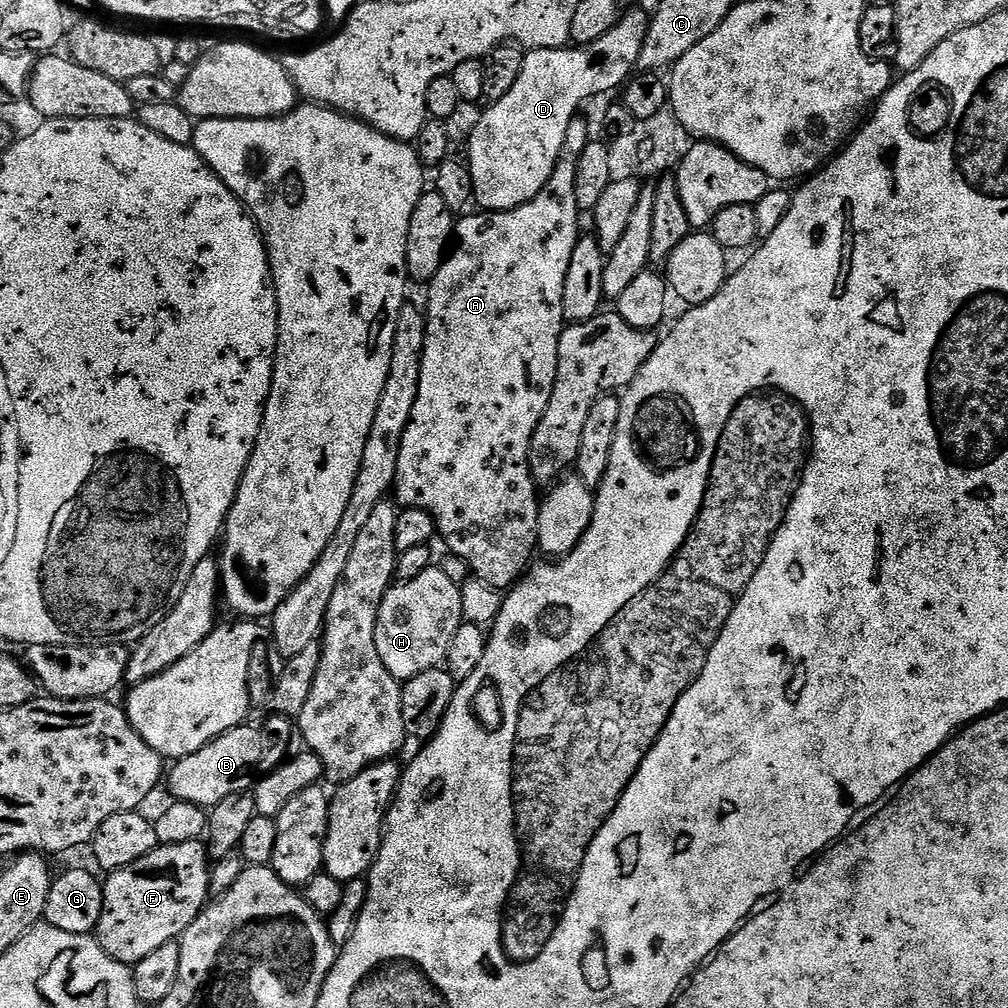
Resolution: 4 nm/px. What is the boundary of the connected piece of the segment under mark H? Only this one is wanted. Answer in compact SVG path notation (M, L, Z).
M431 566L422 570L416 578L393 583L388 593L382 598L382 606L378 610L378 622L374 630L374 646L378 646L378 655L382 663L394 678L401 682L414 678L431 668L441 667L447 661L450 650L450 638L458 631L458 626L465 623L462 612L461 585L450 582L439 566Z

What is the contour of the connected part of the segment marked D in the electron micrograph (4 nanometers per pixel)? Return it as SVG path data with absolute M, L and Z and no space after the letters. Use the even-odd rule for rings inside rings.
M625 11L617 24L598 42L563 48L533 48L522 62L522 74L518 82L510 89L510 94L497 104L485 107L480 121L472 128L472 137L468 140L466 163L472 175L472 191L475 203L489 208L489 213L505 212L511 208L530 202L550 182L558 154L562 154L562 142L570 122L577 119L580 103L591 96L600 96L603 92L612 92L621 87L637 71L642 46L646 43L646 32L650 21L649 13Z

